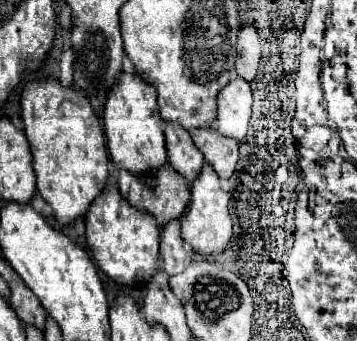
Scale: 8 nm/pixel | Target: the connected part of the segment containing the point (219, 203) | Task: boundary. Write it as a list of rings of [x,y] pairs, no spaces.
[[[204,162],[202,172],[196,176],[196,180],[190,186],[190,202],[188,202],[186,214],[182,214],[180,222],[182,222],[184,242],[188,242],[202,256],[212,256],[212,254],[222,252],[232,236],[228,194],[220,188],[220,176],[214,172],[214,168],[208,162]]]

